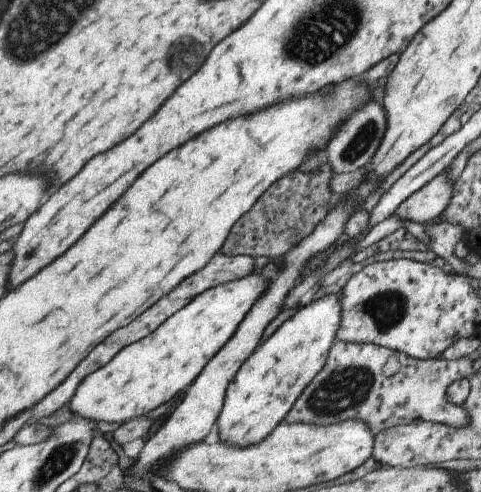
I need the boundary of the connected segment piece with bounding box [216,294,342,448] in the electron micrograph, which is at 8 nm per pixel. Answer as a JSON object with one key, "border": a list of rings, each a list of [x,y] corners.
{"border":[[[330,294],[308,303],[283,322],[264,344],[260,343],[227,386],[216,421],[220,443],[242,448],[255,445],[284,422],[296,399],[326,364],[341,316],[339,296]]]}

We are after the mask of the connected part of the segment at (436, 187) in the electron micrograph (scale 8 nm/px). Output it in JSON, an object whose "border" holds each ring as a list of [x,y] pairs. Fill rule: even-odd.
{"border":[[[442,172],[403,200],[392,215],[422,224],[438,218],[450,202],[454,183]]]}

